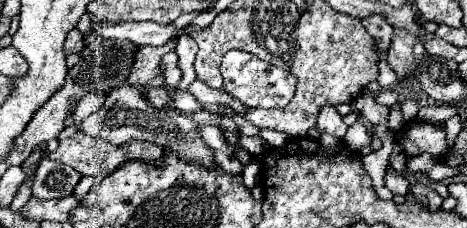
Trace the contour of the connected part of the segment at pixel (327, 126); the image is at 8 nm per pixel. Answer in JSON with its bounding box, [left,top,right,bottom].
[318,106,346,138]

